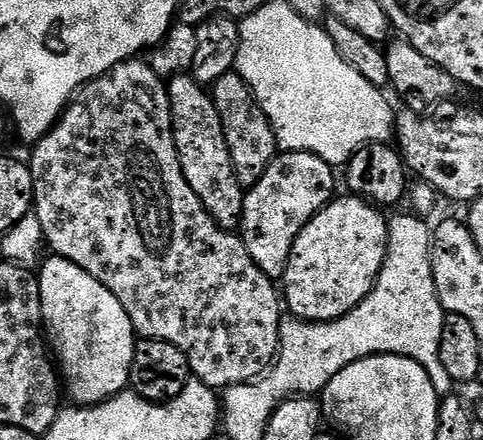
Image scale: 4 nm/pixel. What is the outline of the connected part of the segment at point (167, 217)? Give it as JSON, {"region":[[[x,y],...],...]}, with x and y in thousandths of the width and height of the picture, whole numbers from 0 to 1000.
{"region":[[[280,132],[259,136],[228,164],[207,177],[182,186],[164,205],[137,252],[112,284],[110,298],[89,318],[68,330],[70,348],[58,355],[58,370],[66,386],[66,423],[70,425],[68,489],[83,495],[87,543],[99,557],[101,570],[114,582],[130,582],[141,595],[166,605],[199,641],[224,650],[240,677],[248,677],[248,695],[265,705],[265,723],[273,723],[280,757],[298,773],[344,773],[360,782],[389,814],[400,861],[422,868],[445,886],[466,886],[491,873],[513,873],[532,864],[557,839],[576,807],[576,770],[580,741],[588,725],[588,691],[580,680],[580,664],[571,657],[569,639],[561,636],[522,595],[522,577],[513,577],[509,552],[499,534],[458,518],[422,477],[414,450],[389,423],[381,405],[381,386],[373,377],[373,359],[360,320],[360,280],[352,257],[352,214],[337,175],[325,173],[313,159],[300,134]]]}

